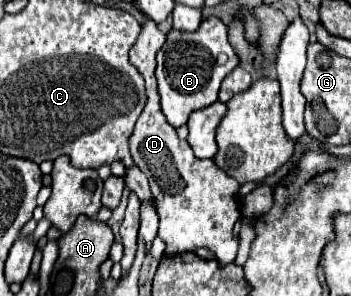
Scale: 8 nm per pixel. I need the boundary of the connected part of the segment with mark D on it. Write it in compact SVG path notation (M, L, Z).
M145 16L145 24L143 30L139 34L139 40L135 42L135 46L129 52L131 62L137 66L137 70L141 72L141 76L145 78L145 86L147 86L147 104L135 124L135 132L129 138L129 146L131 146L131 156L137 164L137 168L149 176L149 184L151 184L151 192L155 196L155 204L157 204L157 214L159 214L159 238L167 244L167 254L183 254L183 252L193 252L195 248L207 248L215 254L219 266L227 266L235 260L237 256L237 248L239 248L239 236L233 234L233 226L241 216L239 210L239 202L235 198L237 190L239 190L239 182L235 182L235 178L227 176L223 170L219 170L215 166L213 160L199 160L193 156L193 150L189 146L187 140L181 140L175 132L175 128L165 120L163 112L161 112L161 104L159 104L159 92L157 92L157 80L155 80L155 54L157 50L165 44L165 34L157 28L155 22L151 22Z

